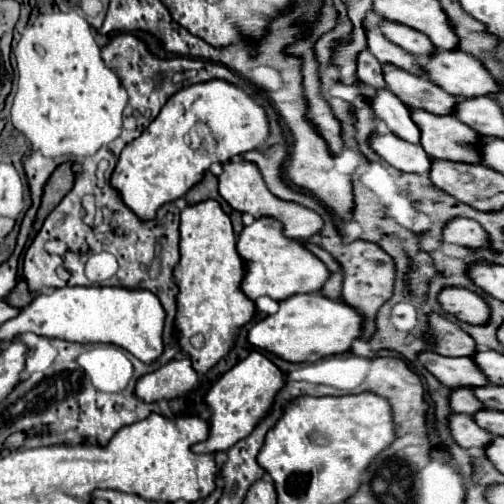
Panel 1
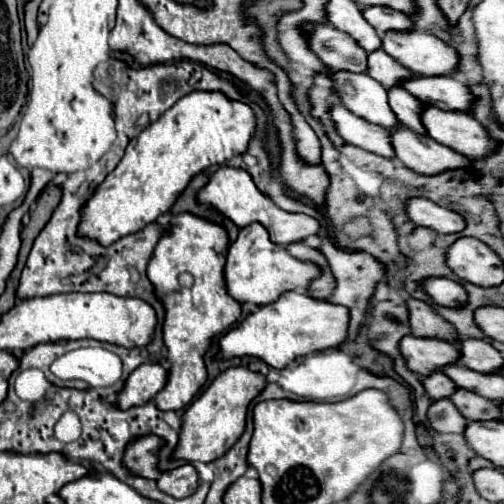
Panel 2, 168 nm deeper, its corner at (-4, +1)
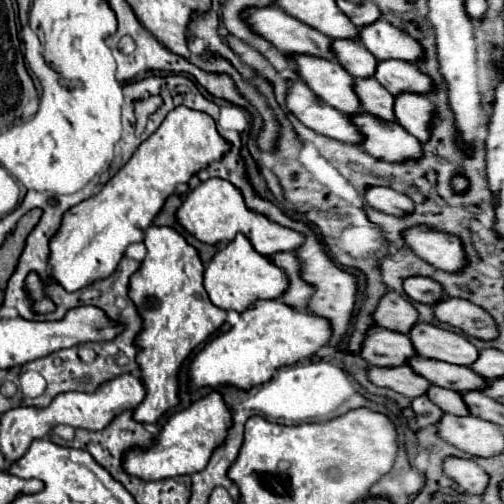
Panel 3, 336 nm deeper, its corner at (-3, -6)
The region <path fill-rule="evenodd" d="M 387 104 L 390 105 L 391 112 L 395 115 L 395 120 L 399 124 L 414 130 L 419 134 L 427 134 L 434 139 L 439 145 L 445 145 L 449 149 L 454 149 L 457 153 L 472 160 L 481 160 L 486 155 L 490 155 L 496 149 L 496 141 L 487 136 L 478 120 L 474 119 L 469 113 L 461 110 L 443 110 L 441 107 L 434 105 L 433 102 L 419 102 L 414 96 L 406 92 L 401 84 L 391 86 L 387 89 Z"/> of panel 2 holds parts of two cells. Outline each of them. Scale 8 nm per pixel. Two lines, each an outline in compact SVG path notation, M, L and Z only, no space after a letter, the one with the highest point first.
M400 83L387 89L387 104L390 105L390 110L399 124L416 133L424 133L423 126L419 122L420 102L416 97L410 96Z
M421 102L419 112L419 122L423 126L424 133L434 139L439 145L445 145L449 149L454 149L457 153L472 160L481 160L486 155L490 155L496 149L496 141L487 136L478 120L469 113L461 110L443 110L434 105L433 102Z

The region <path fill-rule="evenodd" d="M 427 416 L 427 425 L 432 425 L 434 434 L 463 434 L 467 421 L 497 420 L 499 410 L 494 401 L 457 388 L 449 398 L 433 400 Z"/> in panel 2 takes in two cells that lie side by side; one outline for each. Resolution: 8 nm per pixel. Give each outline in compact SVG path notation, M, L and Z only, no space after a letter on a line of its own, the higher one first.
M457 388L449 398L467 421L497 420L499 417L499 410L494 401L489 401L467 389Z
M450 398L436 399L428 407L427 425L432 425L432 433L463 434L467 420L462 417Z

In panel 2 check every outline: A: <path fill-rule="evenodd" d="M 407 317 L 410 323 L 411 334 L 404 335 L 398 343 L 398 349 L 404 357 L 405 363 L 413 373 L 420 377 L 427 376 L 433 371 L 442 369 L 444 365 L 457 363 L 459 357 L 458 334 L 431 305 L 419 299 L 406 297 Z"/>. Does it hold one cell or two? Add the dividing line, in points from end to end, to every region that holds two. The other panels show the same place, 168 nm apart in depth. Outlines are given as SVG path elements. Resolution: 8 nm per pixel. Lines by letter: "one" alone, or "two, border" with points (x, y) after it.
A: two, border (411, 334), (434, 336), (457, 343)

